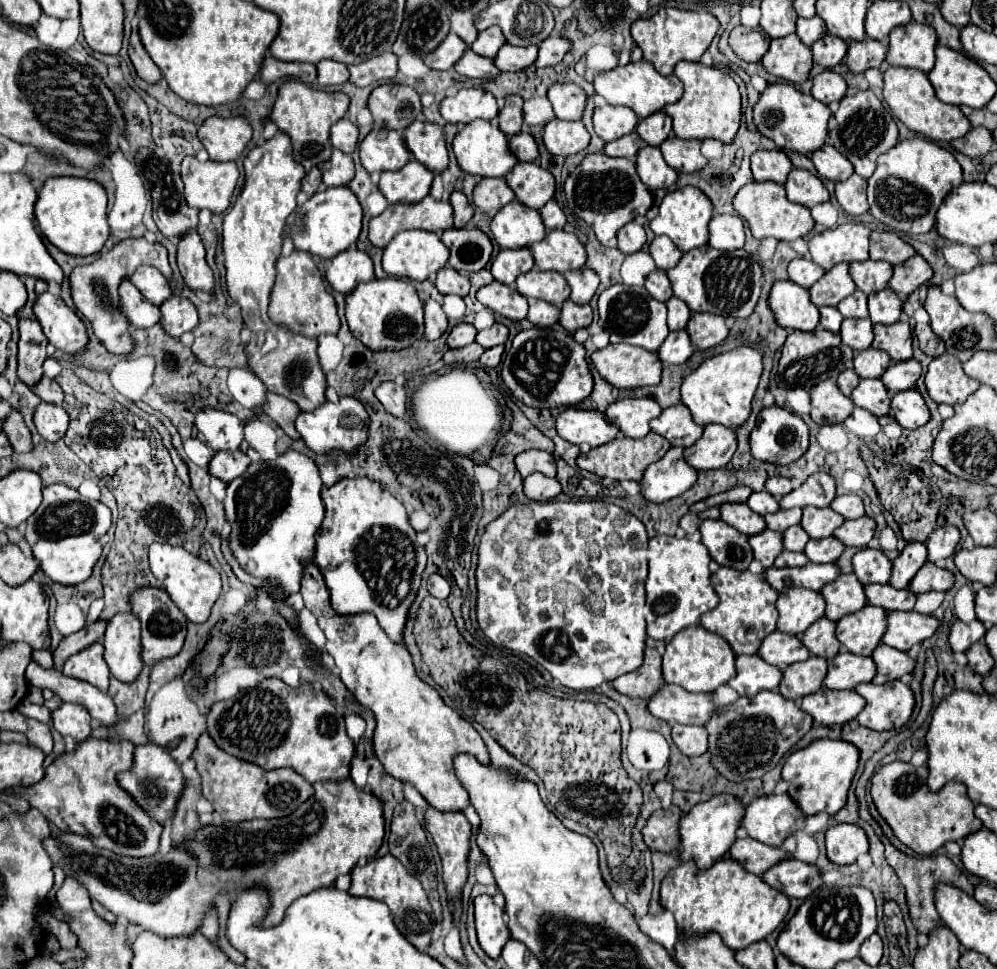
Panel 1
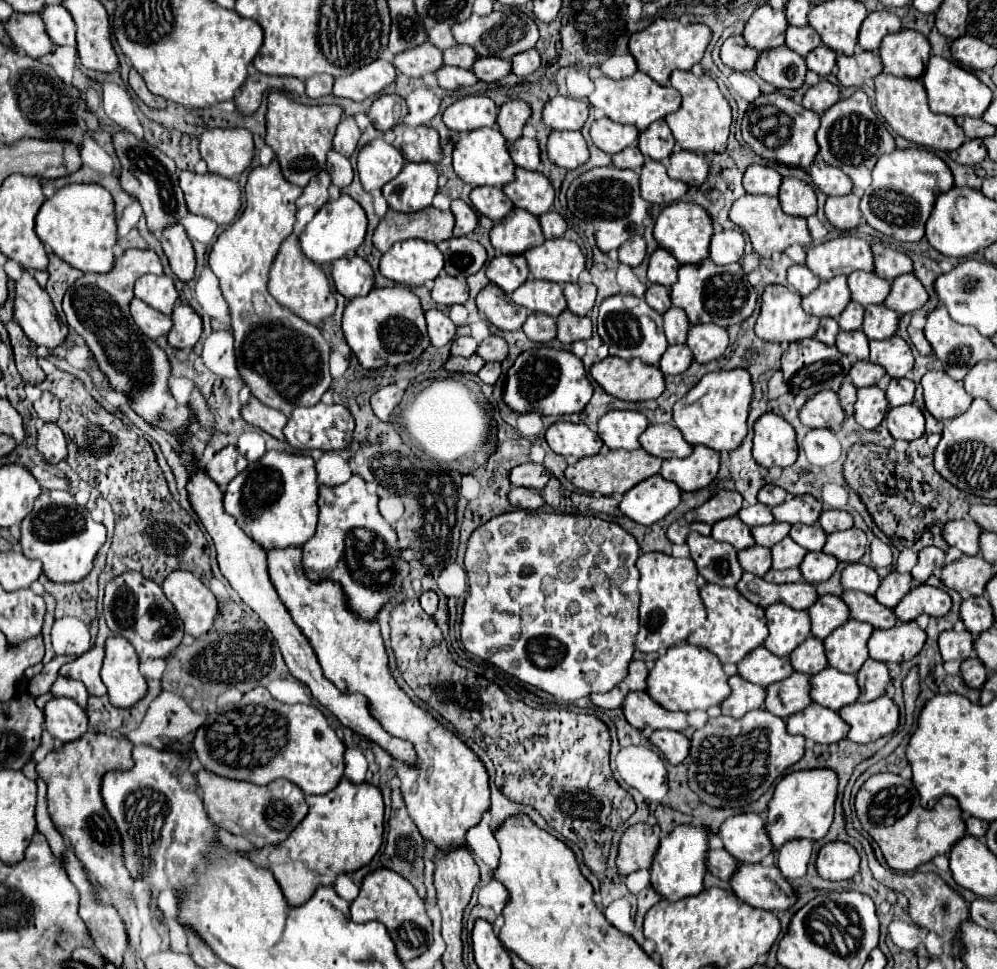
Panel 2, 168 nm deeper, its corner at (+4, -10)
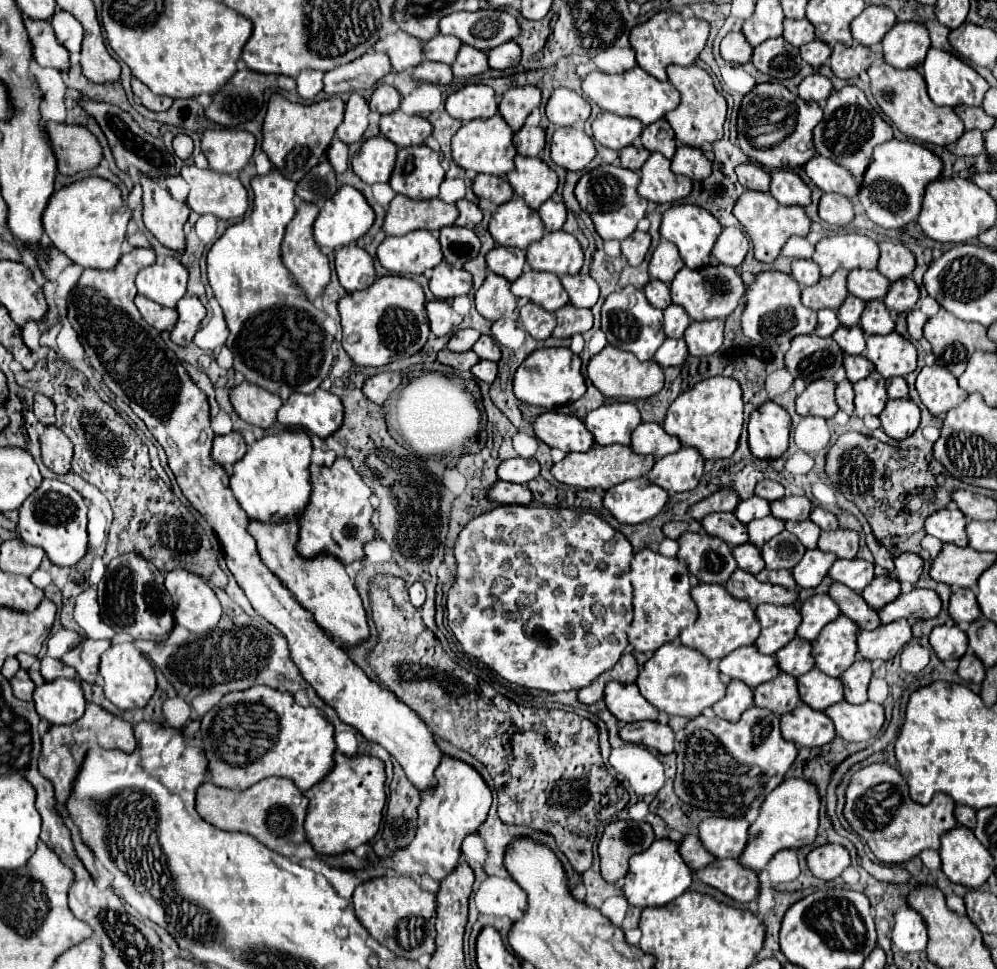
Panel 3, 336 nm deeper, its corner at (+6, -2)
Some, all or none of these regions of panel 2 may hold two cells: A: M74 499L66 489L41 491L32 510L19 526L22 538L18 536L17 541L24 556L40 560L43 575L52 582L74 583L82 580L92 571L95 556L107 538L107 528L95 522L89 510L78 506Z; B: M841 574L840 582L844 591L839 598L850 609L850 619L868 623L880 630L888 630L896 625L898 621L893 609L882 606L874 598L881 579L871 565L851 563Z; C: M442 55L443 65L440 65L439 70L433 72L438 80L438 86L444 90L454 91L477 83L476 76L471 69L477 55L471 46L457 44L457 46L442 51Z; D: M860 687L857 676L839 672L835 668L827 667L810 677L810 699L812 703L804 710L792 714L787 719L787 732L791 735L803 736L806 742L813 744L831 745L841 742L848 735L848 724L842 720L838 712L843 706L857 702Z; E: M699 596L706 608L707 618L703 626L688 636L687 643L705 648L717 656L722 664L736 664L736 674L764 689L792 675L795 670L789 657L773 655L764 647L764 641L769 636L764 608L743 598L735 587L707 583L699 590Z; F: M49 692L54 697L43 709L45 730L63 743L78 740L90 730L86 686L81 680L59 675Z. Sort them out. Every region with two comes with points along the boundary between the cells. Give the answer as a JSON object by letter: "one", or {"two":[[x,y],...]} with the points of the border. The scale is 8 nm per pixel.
{"A":"one","B":{"two":[[844,590],[863,591],[873,596]]},"C":{"two":[[443,65],[457,65],[464,69],[470,69]]},"D":{"two":[[812,703],[819,703],[837,712]]},"E":{"two":[[763,645],[758,645],[752,649],[736,664]]},"F":{"two":[[54,697],[69,697],[85,709]]}}

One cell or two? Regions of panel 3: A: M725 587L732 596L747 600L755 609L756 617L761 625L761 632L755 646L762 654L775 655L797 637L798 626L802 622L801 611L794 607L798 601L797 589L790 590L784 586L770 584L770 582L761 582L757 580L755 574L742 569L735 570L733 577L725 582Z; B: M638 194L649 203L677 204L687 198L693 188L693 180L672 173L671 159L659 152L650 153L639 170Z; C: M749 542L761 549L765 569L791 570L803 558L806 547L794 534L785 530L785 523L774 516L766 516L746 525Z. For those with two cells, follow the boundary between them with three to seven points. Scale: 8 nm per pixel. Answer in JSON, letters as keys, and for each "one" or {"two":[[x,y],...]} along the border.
{"A":{"two":[[793,605],[778,605],[765,602],[755,609]]},"B":"one","C":{"two":[[784,530],[774,535],[761,549]]}}

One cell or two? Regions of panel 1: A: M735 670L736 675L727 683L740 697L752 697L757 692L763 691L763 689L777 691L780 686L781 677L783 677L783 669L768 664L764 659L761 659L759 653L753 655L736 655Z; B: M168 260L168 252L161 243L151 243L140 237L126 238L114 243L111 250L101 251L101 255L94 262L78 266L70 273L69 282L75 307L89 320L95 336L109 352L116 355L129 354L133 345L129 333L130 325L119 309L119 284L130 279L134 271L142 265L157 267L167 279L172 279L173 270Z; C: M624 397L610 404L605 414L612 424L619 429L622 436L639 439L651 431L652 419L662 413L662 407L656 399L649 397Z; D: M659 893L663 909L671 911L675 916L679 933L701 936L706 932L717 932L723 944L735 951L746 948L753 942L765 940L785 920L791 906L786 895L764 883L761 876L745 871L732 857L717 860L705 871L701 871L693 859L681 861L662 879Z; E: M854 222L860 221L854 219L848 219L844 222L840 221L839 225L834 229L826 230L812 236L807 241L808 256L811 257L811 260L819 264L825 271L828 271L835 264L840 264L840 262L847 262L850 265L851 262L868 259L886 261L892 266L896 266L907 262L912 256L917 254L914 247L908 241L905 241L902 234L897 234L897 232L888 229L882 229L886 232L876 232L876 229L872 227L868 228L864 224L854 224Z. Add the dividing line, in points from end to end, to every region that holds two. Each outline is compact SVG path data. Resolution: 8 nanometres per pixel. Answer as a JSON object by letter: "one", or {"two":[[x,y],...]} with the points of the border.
{"A":"one","B":"one","C":"one","D":"one","E":{"two":[[872,228],[868,238],[869,258]]}}

